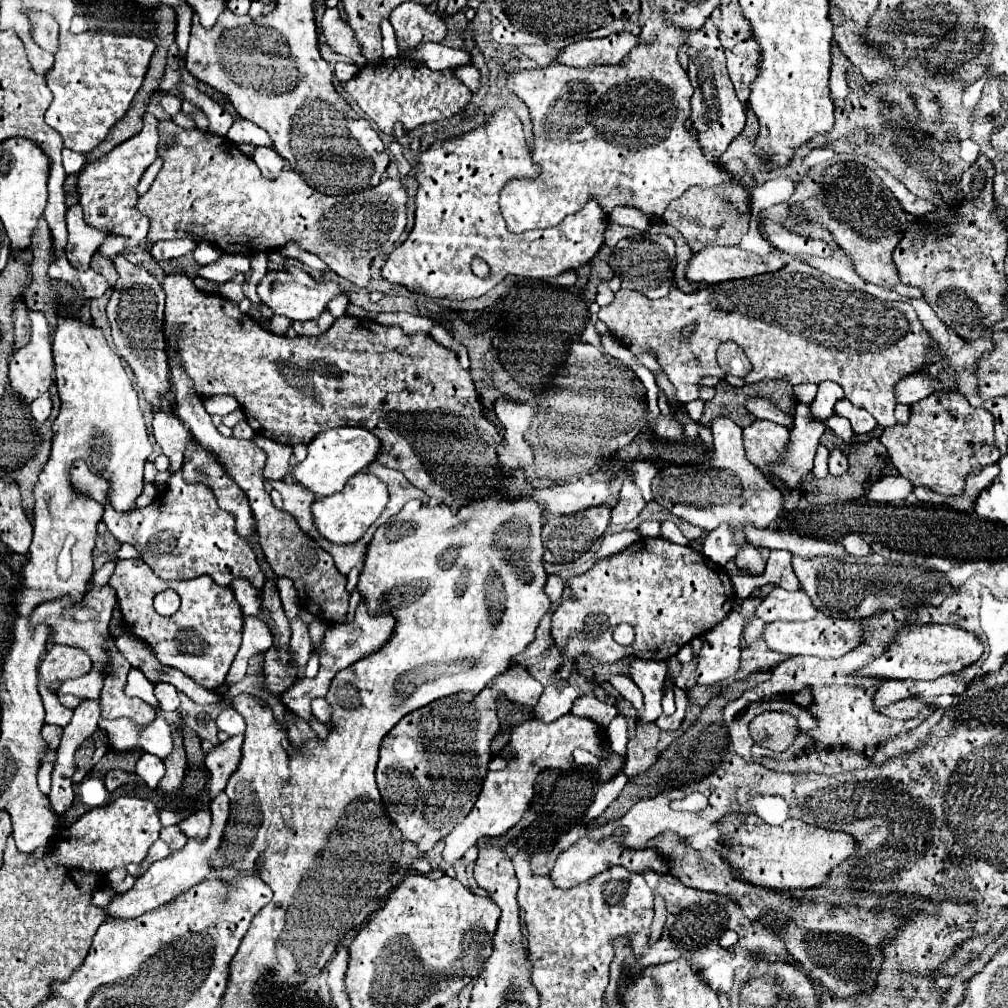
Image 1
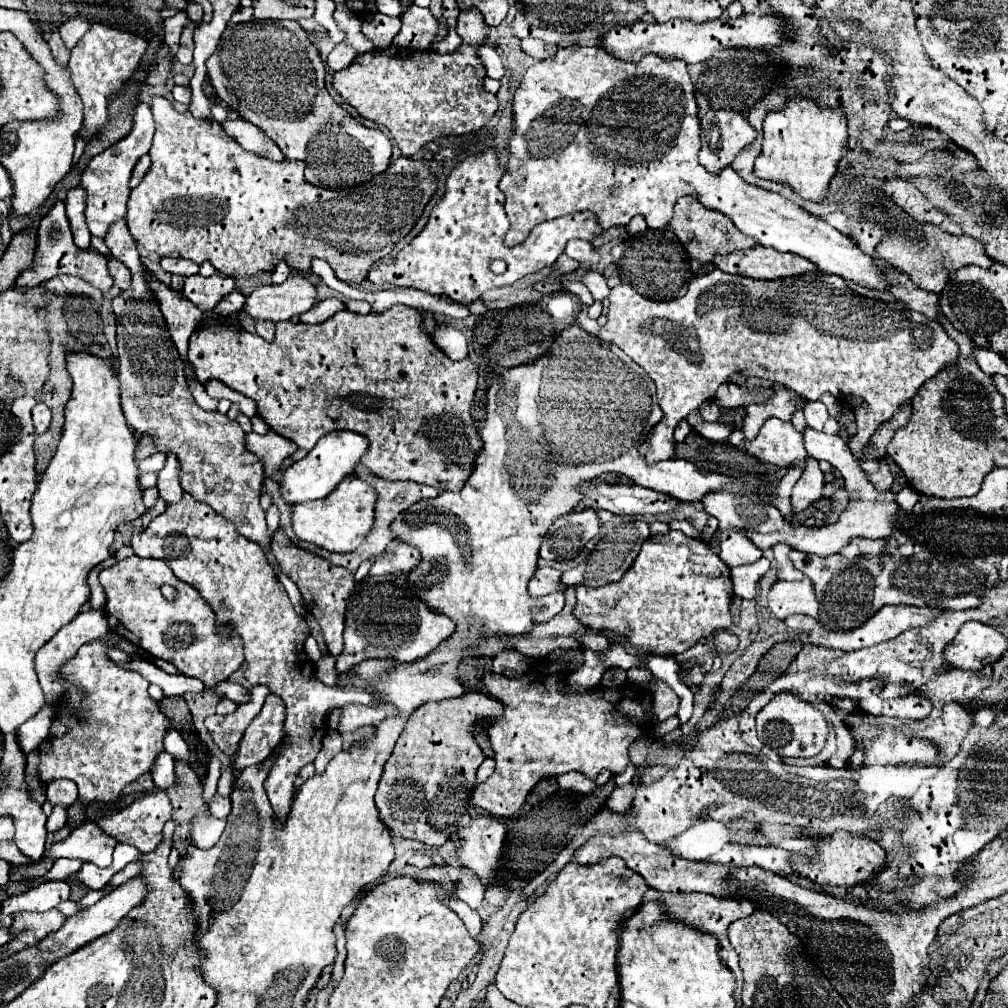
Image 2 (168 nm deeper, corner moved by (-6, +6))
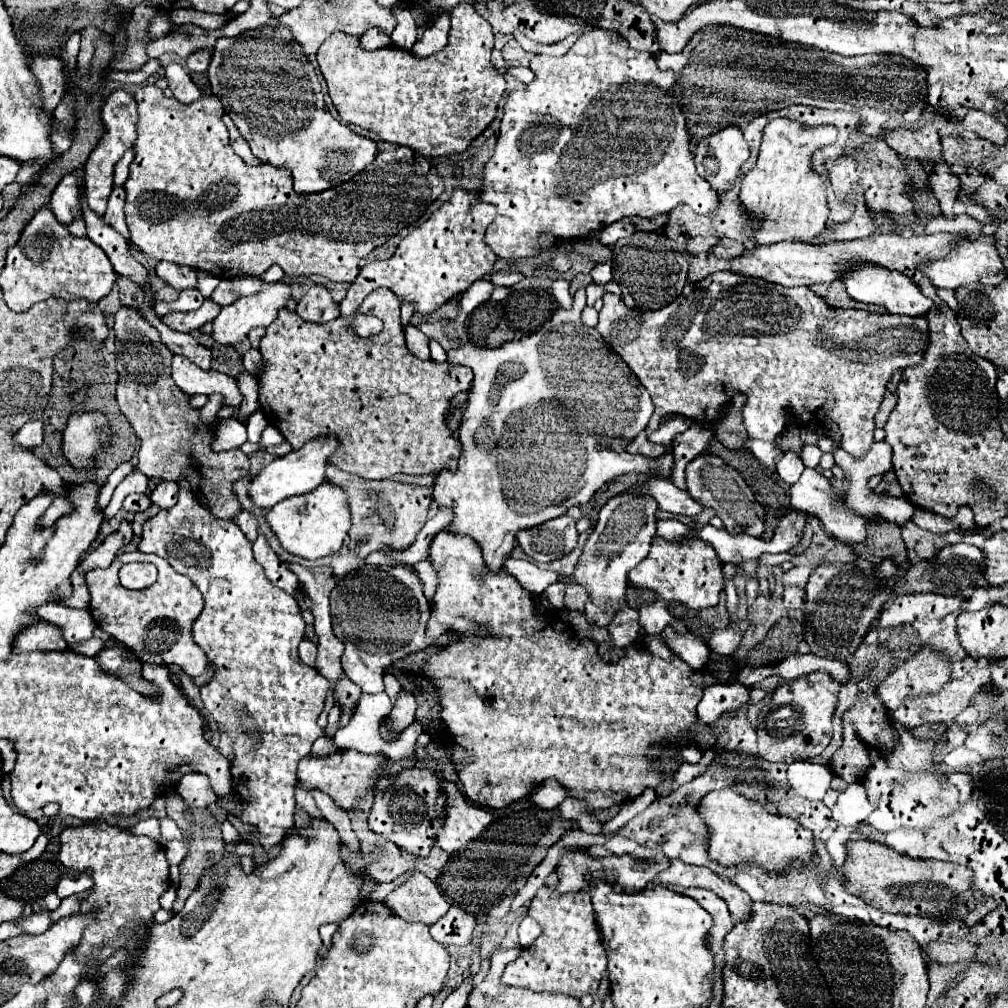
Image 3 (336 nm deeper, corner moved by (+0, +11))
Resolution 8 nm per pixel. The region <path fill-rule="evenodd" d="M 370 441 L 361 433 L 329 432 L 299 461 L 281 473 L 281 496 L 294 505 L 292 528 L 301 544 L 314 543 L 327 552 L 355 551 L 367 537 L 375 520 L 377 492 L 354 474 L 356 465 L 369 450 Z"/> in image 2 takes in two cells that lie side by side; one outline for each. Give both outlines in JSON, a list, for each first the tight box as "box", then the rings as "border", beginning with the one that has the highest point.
[{"box":[281,430,370,504],"border":[[[338,430],[329,432],[317,441],[315,447],[299,461],[295,461],[281,473],[281,496],[288,504],[302,504],[306,501],[322,500],[327,497],[343,479],[354,474],[356,465],[369,450],[370,441],[361,433]]]},{"box":[292,474,377,552],"border":[[[352,474],[322,500],[294,505],[292,528],[301,544],[314,543],[327,552],[355,551],[367,537],[375,520],[377,492],[367,481]]]}]

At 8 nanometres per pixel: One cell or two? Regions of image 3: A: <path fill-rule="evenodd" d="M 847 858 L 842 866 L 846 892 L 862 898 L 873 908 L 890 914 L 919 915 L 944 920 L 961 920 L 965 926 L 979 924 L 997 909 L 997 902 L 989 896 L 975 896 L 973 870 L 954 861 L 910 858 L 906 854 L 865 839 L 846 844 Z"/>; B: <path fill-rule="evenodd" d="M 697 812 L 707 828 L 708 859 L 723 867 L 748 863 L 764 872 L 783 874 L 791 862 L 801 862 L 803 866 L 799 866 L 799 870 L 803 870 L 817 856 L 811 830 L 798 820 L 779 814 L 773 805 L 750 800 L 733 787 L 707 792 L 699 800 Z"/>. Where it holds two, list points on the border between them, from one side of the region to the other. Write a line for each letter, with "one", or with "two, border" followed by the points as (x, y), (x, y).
A: one
B: one

